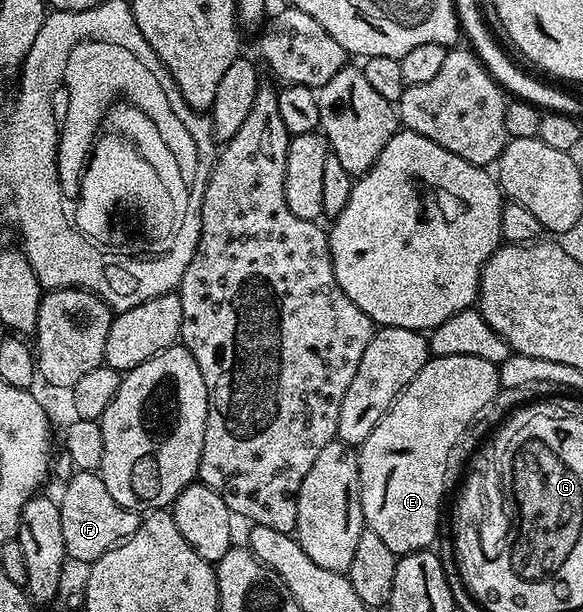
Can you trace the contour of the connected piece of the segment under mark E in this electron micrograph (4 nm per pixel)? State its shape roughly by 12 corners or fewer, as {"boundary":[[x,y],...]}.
{"boundary":[[432,356],[358,445],[365,525],[441,531],[446,457],[500,369]]}

